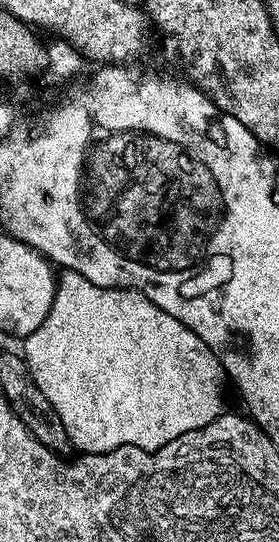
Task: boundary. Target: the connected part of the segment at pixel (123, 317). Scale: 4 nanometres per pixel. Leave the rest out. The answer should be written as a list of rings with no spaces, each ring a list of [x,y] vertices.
[[[64,271],[59,274],[56,287],[56,298],[46,315],[44,325],[38,327],[33,333],[27,334],[23,338],[24,349],[22,356],[28,362],[30,375],[34,375],[34,381],[38,383],[38,388],[42,395],[55,398],[56,393],[64,393],[65,410],[76,409],[76,425],[66,424],[66,435],[70,438],[73,446],[81,454],[86,453],[105,453],[111,449],[116,449],[119,445],[139,445],[141,447],[159,447],[168,445],[175,438],[186,435],[190,429],[203,429],[206,421],[213,421],[218,416],[218,411],[225,408],[224,405],[224,385],[226,386],[226,374],[224,368],[220,366],[220,360],[214,355],[190,327],[186,327],[174,315],[166,315],[162,307],[150,303],[146,295],[134,289],[103,289],[90,279],[71,271]]]

